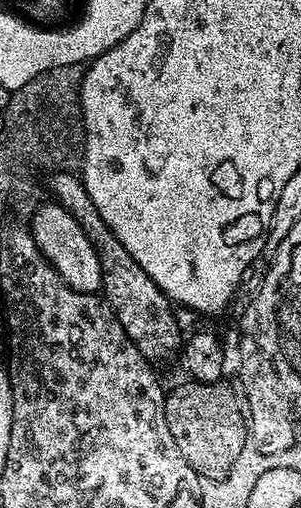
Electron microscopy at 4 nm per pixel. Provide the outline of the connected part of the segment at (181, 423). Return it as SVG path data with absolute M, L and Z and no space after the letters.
M185 380L174 391L166 394L164 416L168 420L168 432L172 432L172 440L176 440L176 448L180 448L180 456L194 469L199 479L210 484L222 482L232 469L240 455L248 446L248 418L244 413L243 403L234 395L234 390L221 382L196 382Z

